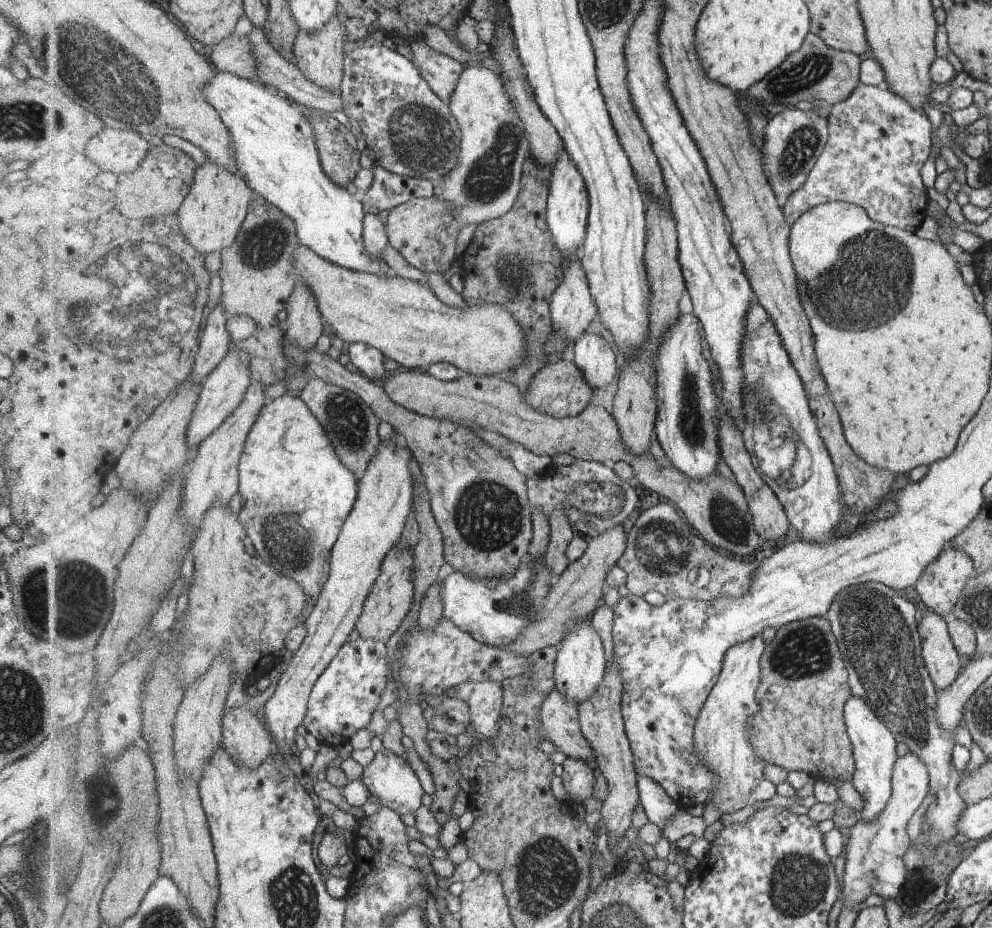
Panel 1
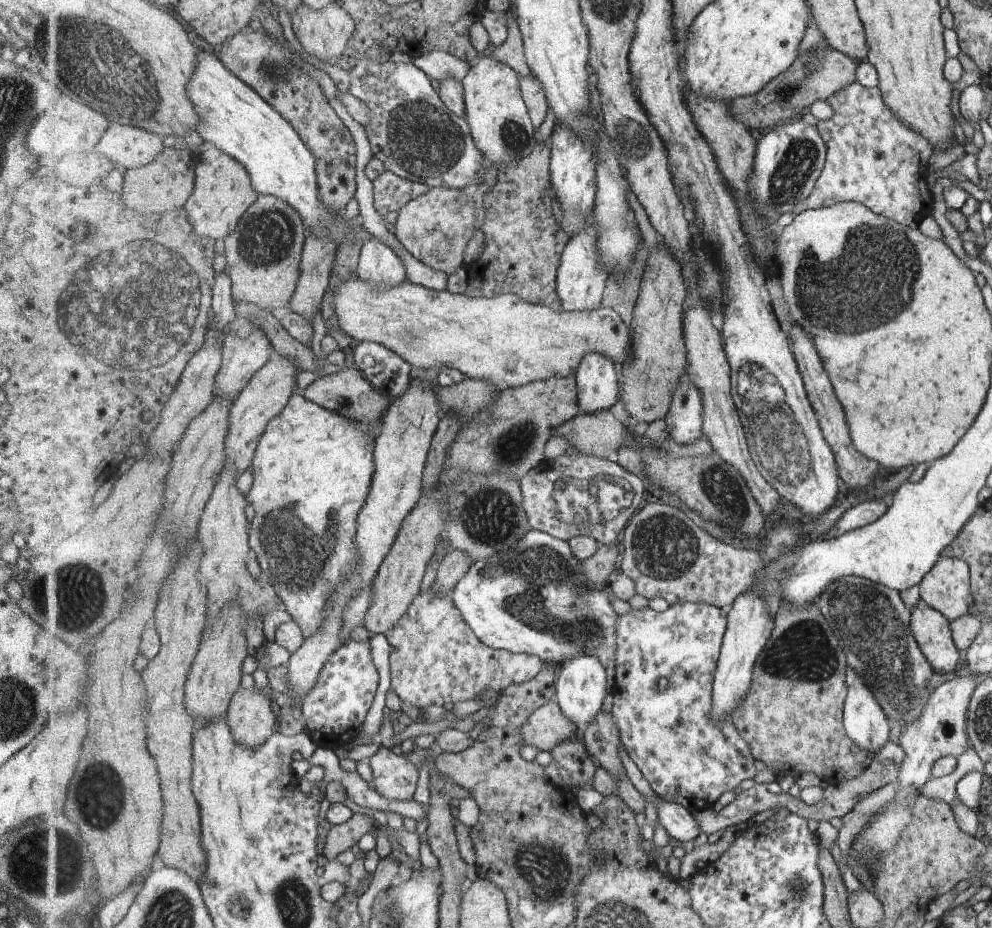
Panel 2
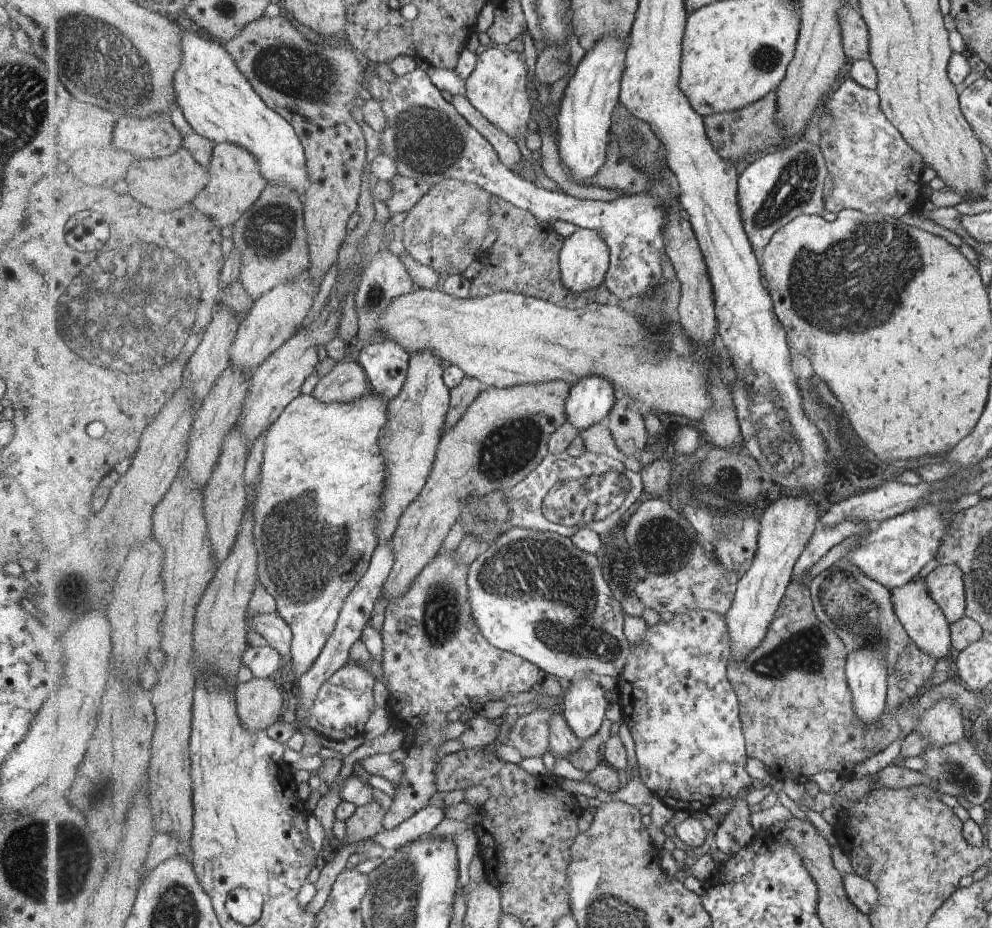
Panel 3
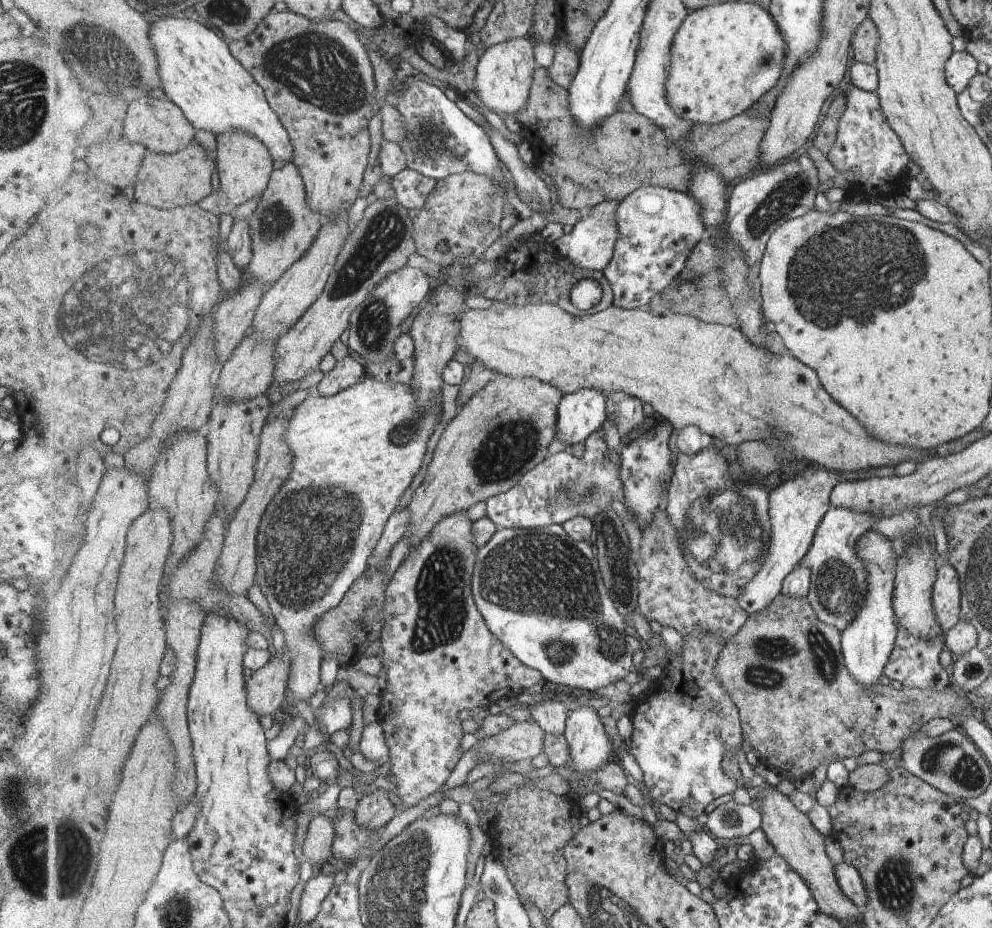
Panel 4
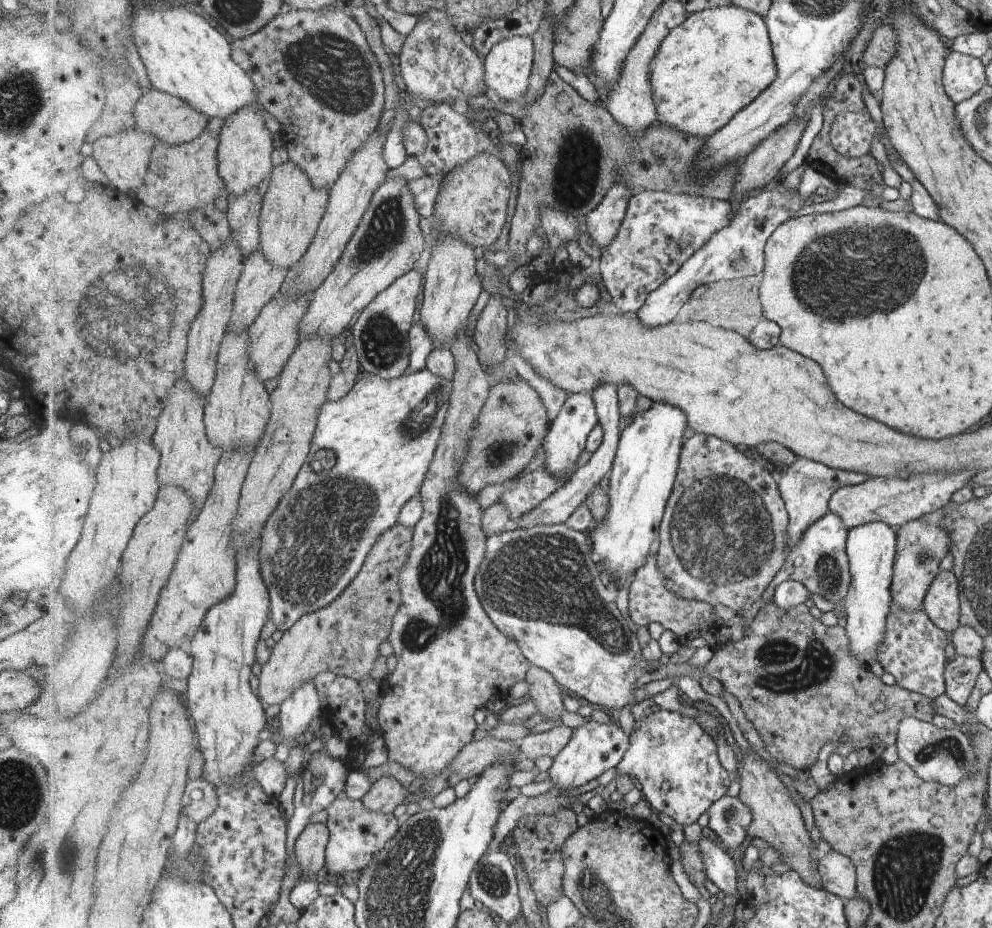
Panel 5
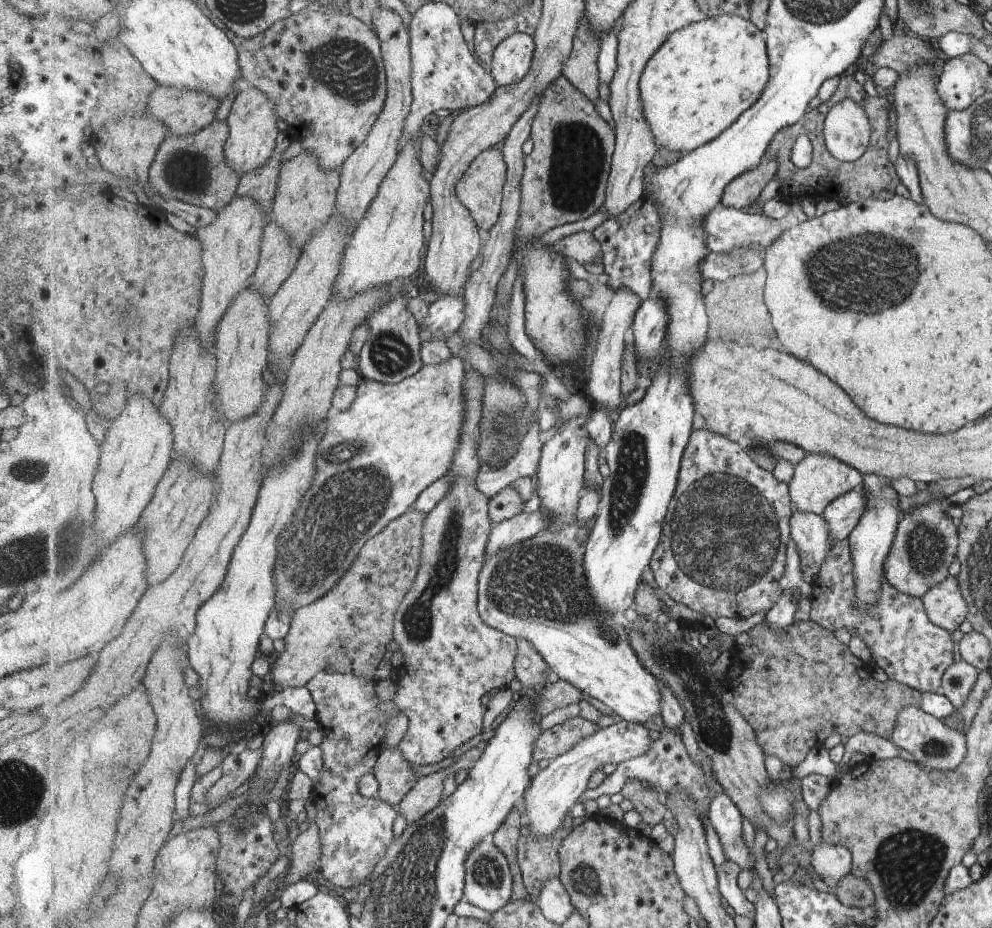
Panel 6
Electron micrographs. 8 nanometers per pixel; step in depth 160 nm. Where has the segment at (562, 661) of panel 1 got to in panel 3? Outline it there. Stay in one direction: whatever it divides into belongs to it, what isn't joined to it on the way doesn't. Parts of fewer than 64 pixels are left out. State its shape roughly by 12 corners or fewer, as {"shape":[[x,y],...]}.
{"shape":[[594,675],[573,680],[563,714],[581,740],[595,736],[610,703]]}

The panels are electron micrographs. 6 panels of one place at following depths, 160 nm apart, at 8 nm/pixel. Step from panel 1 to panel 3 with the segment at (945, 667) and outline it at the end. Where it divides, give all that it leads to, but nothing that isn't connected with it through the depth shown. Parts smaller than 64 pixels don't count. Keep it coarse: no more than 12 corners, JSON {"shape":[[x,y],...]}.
{"shape":[[923,579],[891,589],[892,612],[917,649],[945,657],[949,630]]}

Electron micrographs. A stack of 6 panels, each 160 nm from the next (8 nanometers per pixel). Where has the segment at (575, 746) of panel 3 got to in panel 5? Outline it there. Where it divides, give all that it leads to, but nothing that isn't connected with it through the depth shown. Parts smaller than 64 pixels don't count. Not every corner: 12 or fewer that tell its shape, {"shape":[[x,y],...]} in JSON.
{"shape":[[532,665],[525,684],[539,718],[561,725],[565,712],[556,680]]}

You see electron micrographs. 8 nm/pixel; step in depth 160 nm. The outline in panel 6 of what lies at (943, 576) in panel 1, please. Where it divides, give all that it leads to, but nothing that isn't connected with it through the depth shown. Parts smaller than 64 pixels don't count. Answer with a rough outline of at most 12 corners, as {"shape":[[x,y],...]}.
{"shape":[[955,579],[920,598],[931,624],[953,632],[965,620],[965,598]]}

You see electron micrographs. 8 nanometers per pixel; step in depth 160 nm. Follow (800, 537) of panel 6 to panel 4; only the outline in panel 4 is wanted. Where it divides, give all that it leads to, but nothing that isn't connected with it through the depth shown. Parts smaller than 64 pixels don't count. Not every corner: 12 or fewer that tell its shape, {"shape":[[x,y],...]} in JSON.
{"shape":[[831,507],[801,564],[808,599],[841,632],[868,572],[855,550],[877,517]]}

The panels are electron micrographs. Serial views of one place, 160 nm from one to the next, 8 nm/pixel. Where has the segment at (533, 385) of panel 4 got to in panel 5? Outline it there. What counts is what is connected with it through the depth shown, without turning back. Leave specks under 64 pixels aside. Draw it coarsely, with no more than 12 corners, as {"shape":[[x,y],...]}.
{"shape":[[520,376],[492,385],[459,484],[523,472],[552,425]]}

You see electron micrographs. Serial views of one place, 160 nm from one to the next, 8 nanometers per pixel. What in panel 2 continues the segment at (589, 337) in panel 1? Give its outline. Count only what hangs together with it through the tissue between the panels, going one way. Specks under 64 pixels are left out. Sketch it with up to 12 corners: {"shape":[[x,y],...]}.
{"shape":[[589,352],[577,370],[582,413],[620,400],[615,362]]}

